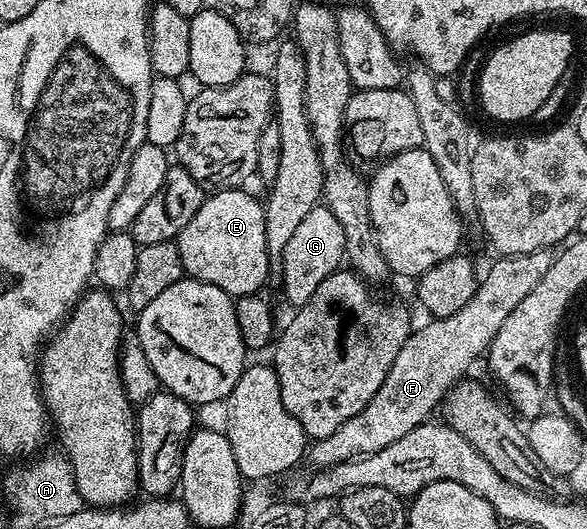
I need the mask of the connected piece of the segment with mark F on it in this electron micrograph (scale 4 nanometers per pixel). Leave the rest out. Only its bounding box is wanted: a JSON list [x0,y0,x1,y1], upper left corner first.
[309,249,556,469]

